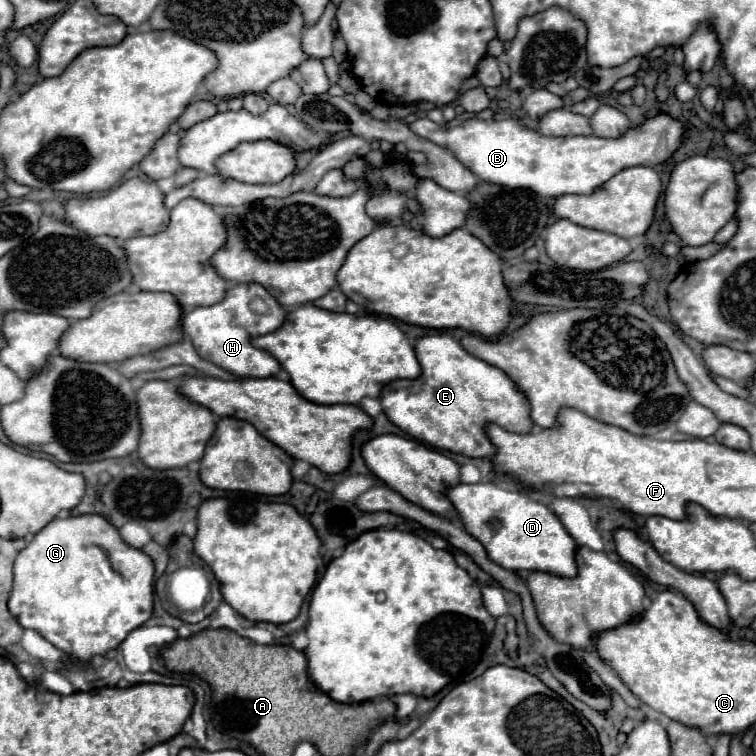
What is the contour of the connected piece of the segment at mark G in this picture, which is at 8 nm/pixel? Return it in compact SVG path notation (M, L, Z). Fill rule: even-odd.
M89 514L69 516L65 520L55 518L43 530L39 530L35 538L17 554L13 568L15 580L9 598L9 612L13 614L13 618L23 628L37 630L53 646L83 662L91 660L97 654L115 650L125 640L125 636L131 630L143 626L153 612L153 560L145 552L131 548L121 538L117 538L119 556L125 558L125 564L119 564L123 568L117 570L117 566L109 560L107 548L95 544L97 538L105 534L107 526L109 522L105 522L105 528L89 528Z

